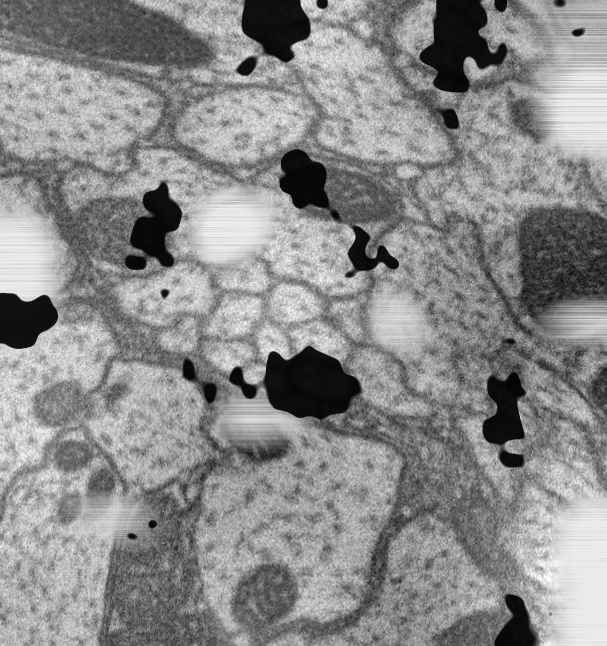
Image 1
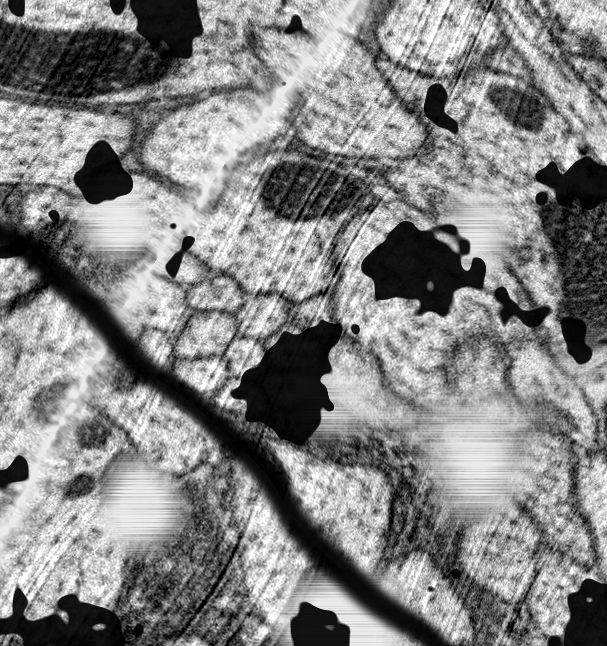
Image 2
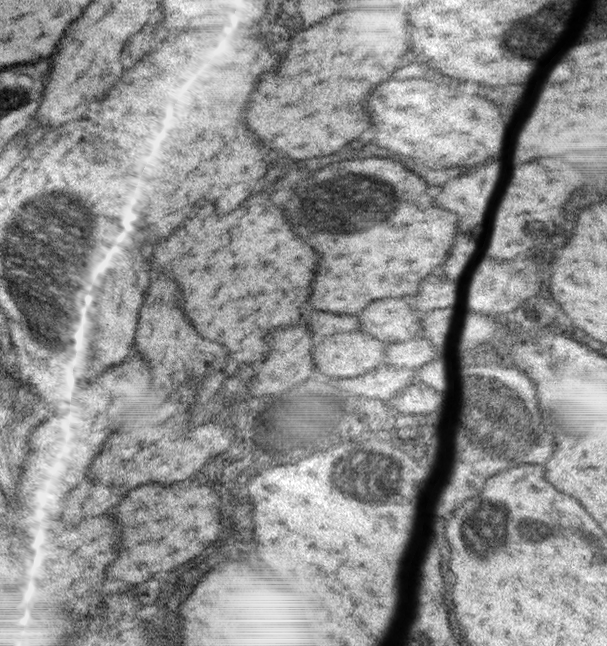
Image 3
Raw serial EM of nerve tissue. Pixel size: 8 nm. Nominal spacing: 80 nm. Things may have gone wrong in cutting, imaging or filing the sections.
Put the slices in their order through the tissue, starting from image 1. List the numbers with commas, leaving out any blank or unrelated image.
1, 2, 3

